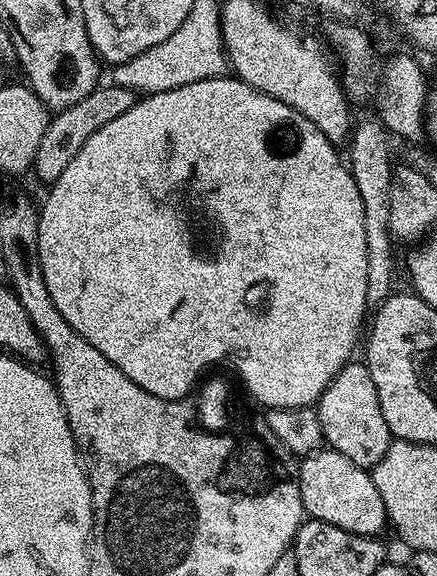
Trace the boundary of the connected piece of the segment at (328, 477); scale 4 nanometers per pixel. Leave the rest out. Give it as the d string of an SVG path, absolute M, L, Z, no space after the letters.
M321 450L299 461L298 483L304 511L311 519L338 526L355 536L381 535L380 531L389 523L386 506L379 496L378 487L365 469L354 466L350 458L331 450Z

